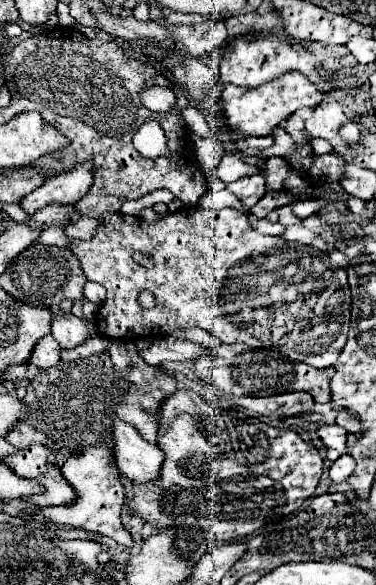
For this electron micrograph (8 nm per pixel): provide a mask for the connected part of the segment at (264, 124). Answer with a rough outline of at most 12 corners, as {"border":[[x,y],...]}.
{"border":[[300,72],[222,90],[228,126],[272,134],[322,92]]}

